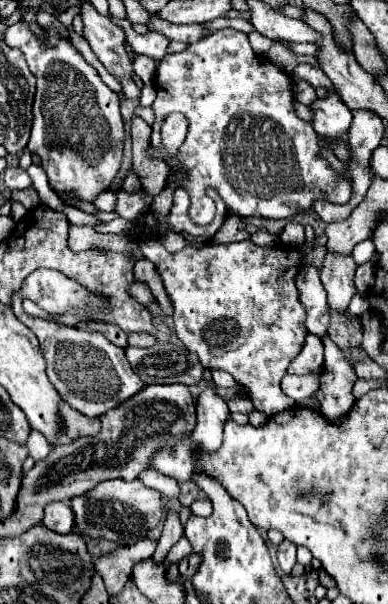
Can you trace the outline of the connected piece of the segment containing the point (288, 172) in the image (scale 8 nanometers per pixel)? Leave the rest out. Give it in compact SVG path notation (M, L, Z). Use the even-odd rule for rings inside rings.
M218 30L196 44L188 44L186 50L168 54L160 60L156 72L156 88L158 96L152 104L154 110L154 126L152 126L152 148L164 150L164 142L160 140L160 126L170 112L182 112L188 120L188 136L178 152L166 160L170 168L166 186L174 180L180 182L180 188L190 192L190 216L196 224L206 226L214 220L216 204L206 194L208 178L206 172L194 170L188 172L190 164L208 164L206 160L220 162L220 196L224 198L228 212L252 218L292 218L298 212L308 210L316 200L328 200L332 204L346 204L352 196L352 182L336 172L326 158L320 156L318 134L312 128L312 122L298 118L294 110L296 94L294 94L294 80L290 74L280 70L268 58L258 56L252 52L248 36L238 30Z

